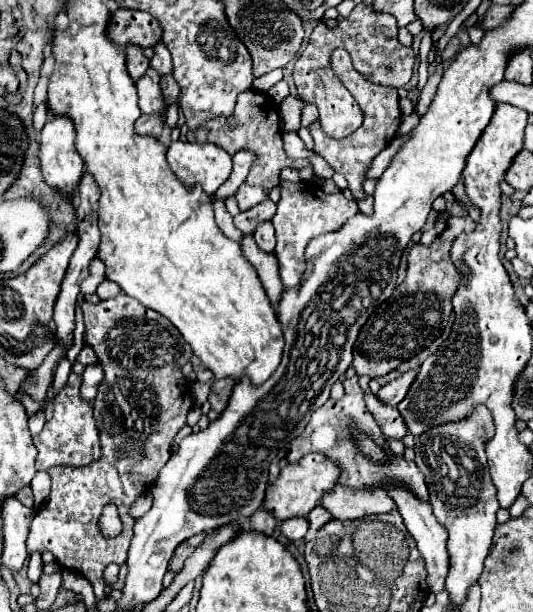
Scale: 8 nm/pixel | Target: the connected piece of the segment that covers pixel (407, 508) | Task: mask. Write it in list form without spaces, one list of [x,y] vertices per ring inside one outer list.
[[[389,486],[387,488],[389,496],[393,498],[393,502],[397,504],[397,510],[399,514],[403,516],[403,522],[409,530],[409,534],[415,538],[417,542],[417,550],[421,552],[423,560],[425,560],[425,570],[427,570],[427,584],[429,584],[429,590],[433,594],[445,590],[445,576],[449,574],[449,556],[447,556],[447,532],[445,528],[437,522],[437,518],[433,516],[431,508],[427,502],[421,502],[419,498],[415,498],[407,488],[403,486]]]

